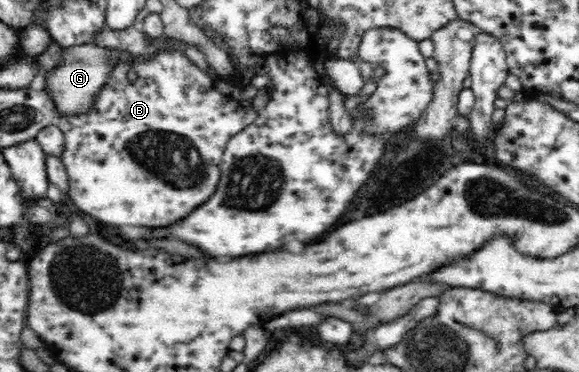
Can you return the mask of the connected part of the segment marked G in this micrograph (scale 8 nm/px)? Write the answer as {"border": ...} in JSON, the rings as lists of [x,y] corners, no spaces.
{"border":[[[95,43],[62,47],[62,63],[47,71],[44,78],[44,90],[50,96],[58,116],[89,112],[93,98],[98,96],[99,90],[111,75],[111,70],[116,67],[117,58],[119,58],[117,49],[105,49]]]}

